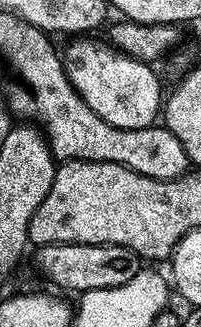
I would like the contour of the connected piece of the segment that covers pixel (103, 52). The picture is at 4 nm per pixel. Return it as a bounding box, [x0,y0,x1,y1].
[61,38,165,128]

